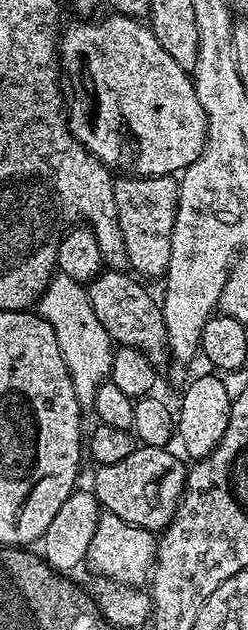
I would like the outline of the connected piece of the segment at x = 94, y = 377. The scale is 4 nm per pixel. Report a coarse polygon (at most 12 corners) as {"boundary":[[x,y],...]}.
{"boundary":[[57,274],[35,308],[51,322],[77,400],[92,405],[115,345],[88,291]]}

